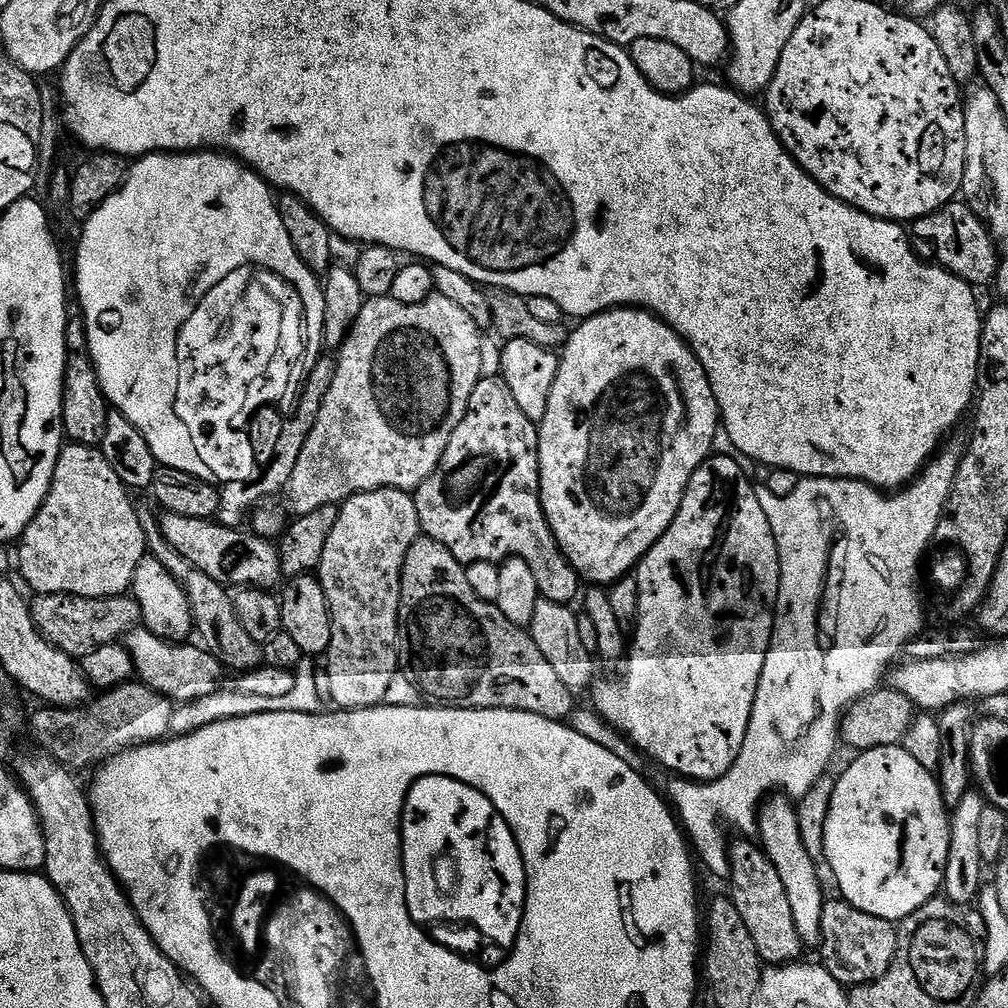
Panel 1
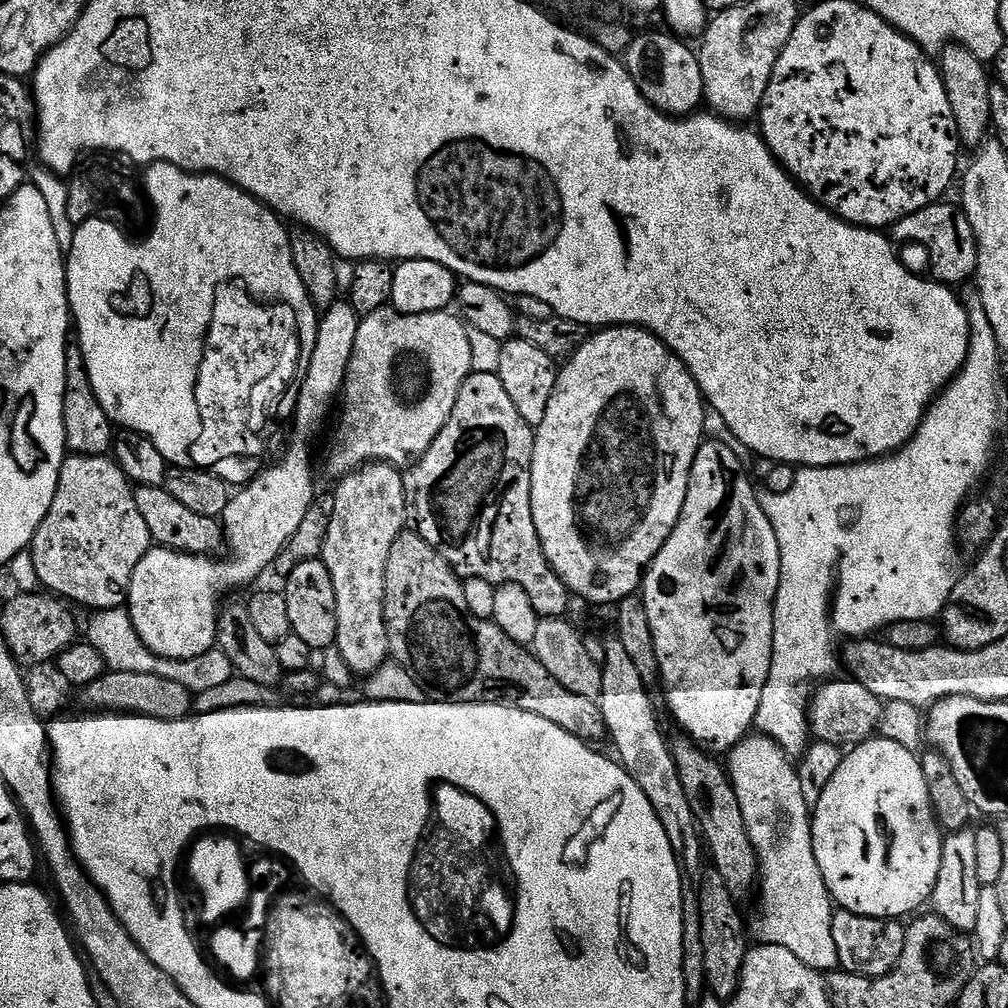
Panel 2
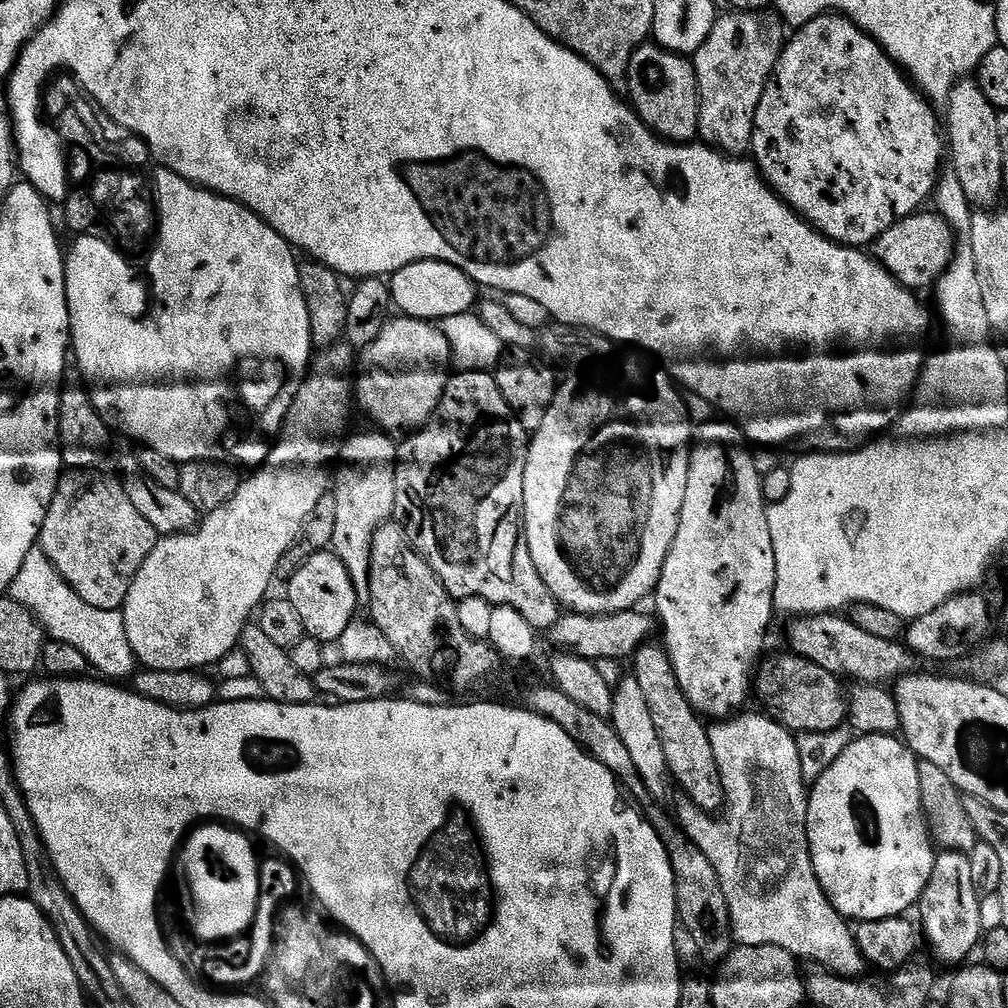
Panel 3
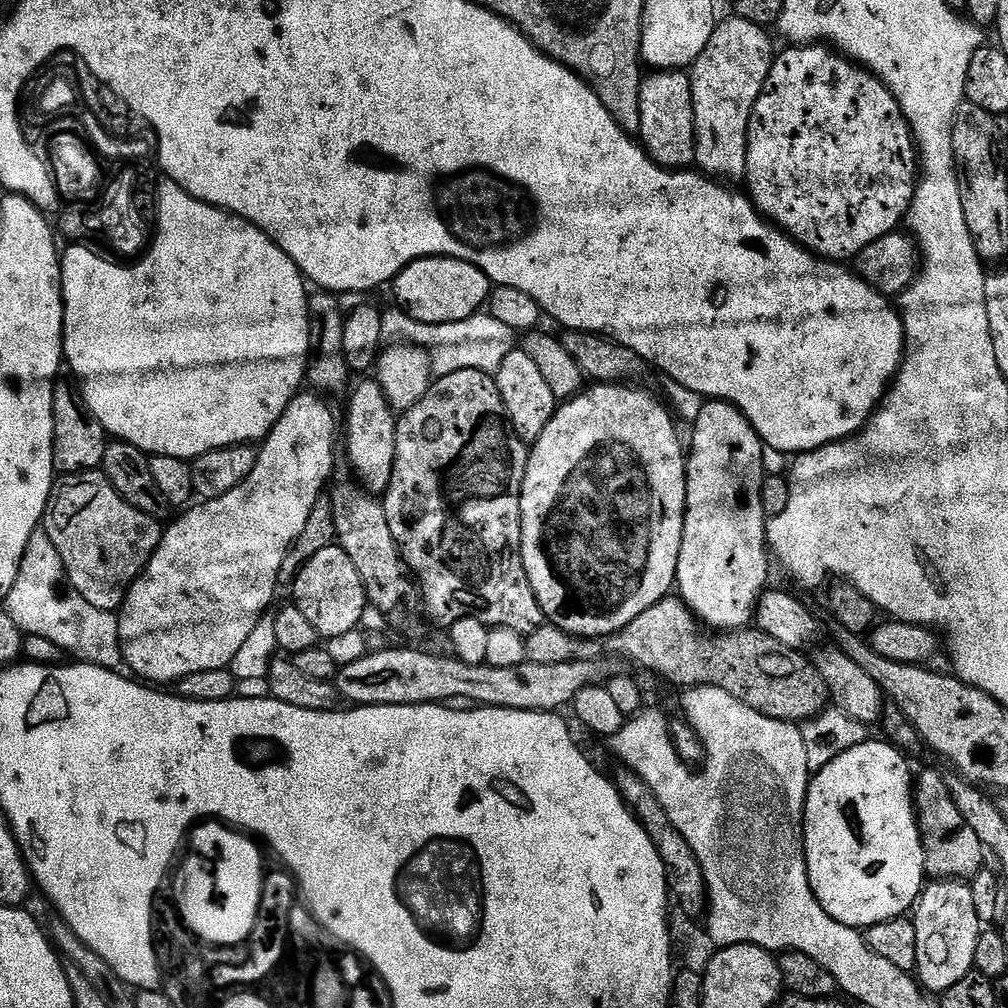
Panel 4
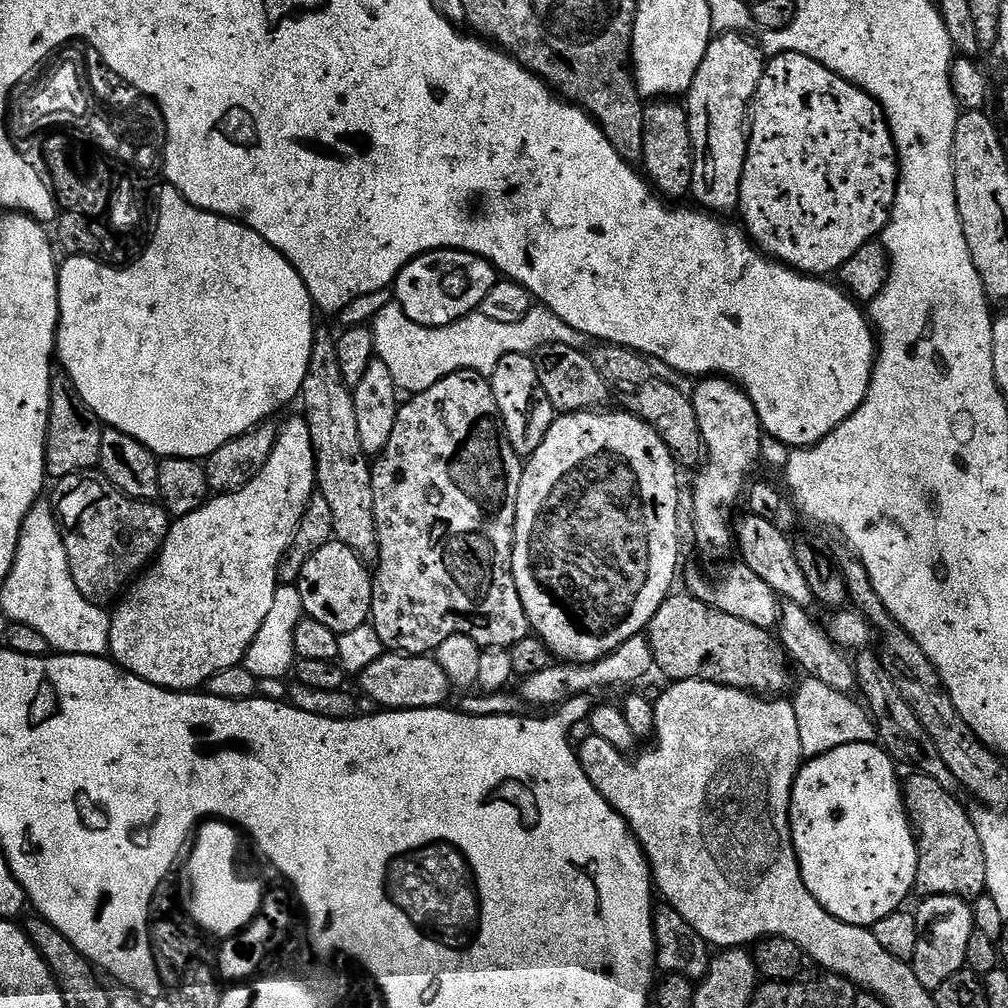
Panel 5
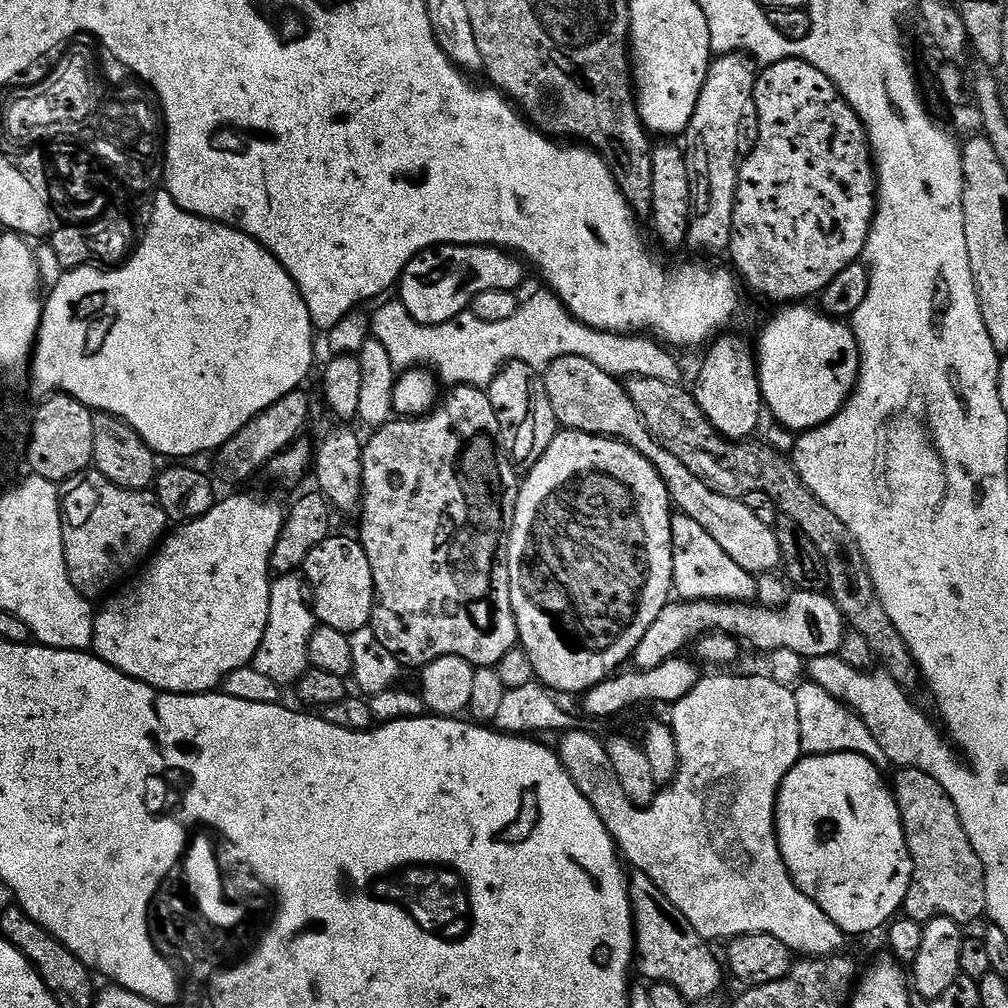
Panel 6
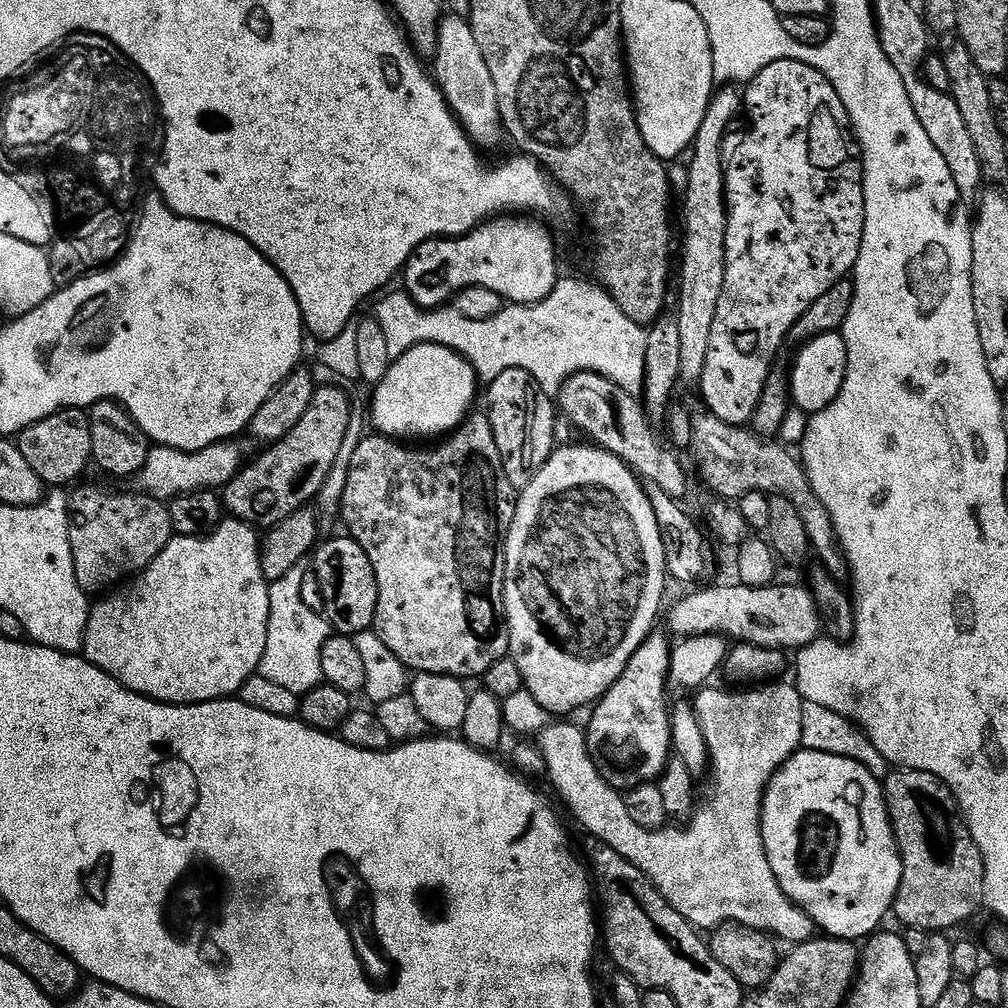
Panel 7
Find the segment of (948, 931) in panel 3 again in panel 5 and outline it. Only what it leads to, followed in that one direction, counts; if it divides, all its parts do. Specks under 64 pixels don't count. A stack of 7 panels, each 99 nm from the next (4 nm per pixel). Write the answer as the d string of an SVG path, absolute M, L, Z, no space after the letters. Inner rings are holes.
M926 896L919 901L920 909L914 915L922 929L918 938L918 950L910 961L918 982L930 990L935 990L954 974L965 971L966 945L970 943L970 934L976 931L972 917L972 904L961 896Z

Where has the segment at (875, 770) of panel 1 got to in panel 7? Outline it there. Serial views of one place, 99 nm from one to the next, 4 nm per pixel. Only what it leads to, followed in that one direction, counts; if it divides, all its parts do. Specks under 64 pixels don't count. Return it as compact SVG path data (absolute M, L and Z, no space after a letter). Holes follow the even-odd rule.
M797 750L780 767L780 771L773 774L772 781L769 782L768 789L764 792L760 829L762 830L762 842L766 846L766 858L770 858L770 870L774 870L774 878L778 878L778 886L782 886L782 890L790 897L792 903L800 907L811 918L813 925L821 933L834 938L860 942L873 935L883 925L880 923L883 922L884 915L887 912L889 915L893 911L906 860L900 857L903 856L902 849L896 845L896 836L892 832L892 819L888 816L888 807L884 801L884 789L881 781L874 774L870 774L870 770L866 770L866 766L862 766L850 758L842 758L834 754Z

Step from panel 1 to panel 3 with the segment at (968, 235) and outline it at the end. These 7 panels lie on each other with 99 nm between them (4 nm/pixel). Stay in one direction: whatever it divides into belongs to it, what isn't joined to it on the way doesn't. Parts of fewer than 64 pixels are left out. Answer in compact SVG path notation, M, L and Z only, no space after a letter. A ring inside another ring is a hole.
M921 210L913 212L912 215L899 220L890 230L883 232L877 238L874 245L874 255L886 271L895 278L903 288L908 288L911 292L923 293L923 288L931 289L942 278L942 274L952 264L952 257L956 254L958 237L953 232L950 225L945 222L943 216L932 210Z

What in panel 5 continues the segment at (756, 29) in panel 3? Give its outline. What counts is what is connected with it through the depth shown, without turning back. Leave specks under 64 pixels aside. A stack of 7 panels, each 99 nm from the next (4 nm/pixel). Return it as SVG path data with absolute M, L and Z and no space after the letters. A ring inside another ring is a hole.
M720 34L708 45L702 66L686 93L690 142L693 144L691 198L705 212L735 213L740 207L742 174L748 157L749 133L746 125L750 109L760 90L766 56L744 34Z

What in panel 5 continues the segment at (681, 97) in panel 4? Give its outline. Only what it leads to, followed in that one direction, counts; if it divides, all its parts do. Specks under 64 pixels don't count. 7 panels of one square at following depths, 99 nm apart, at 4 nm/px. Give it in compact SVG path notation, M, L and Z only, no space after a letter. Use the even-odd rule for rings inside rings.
M664 98L645 107L643 154L645 175L653 189L665 199L686 196L693 182L693 144L690 142L688 109L683 103Z

